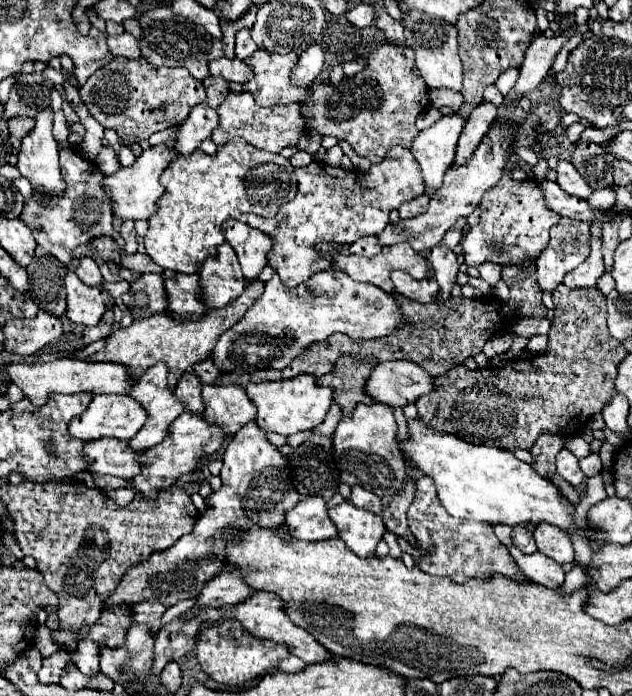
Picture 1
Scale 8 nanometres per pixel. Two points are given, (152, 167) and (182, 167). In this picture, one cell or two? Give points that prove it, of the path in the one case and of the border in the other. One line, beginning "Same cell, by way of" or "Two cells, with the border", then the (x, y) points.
Two cells, with the border (147, 220), (152, 216), (153, 212), (157, 211), (158, 199), (164, 195), (165, 187), (160, 183), (162, 173), (177, 156)

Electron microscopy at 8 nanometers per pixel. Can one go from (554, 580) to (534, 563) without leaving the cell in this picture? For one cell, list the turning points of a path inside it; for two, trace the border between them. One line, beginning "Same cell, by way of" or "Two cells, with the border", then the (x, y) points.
Same cell, by way of (546, 570)

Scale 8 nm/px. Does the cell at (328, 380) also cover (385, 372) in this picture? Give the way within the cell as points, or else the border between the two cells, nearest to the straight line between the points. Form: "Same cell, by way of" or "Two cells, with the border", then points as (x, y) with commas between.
Two cells, with the border (375, 402), (368, 394), (365, 394), (363, 388), (370, 373), (372, 373), (372, 369), (377, 364)

